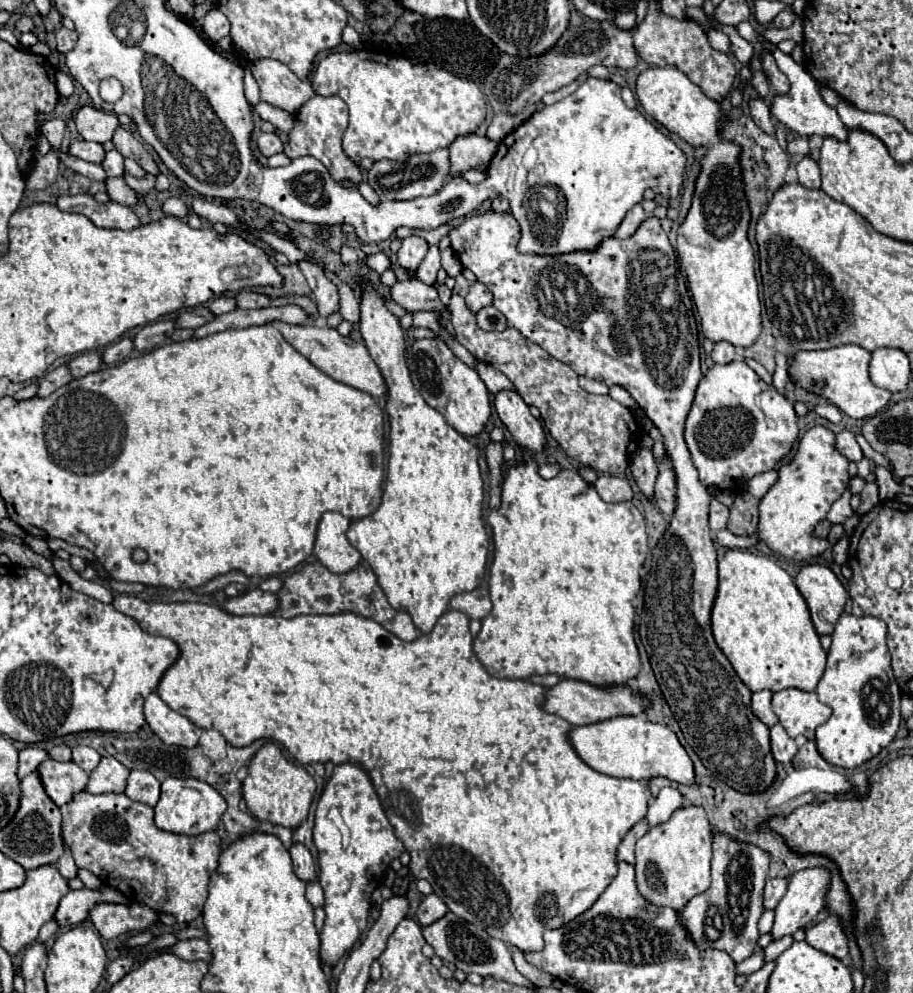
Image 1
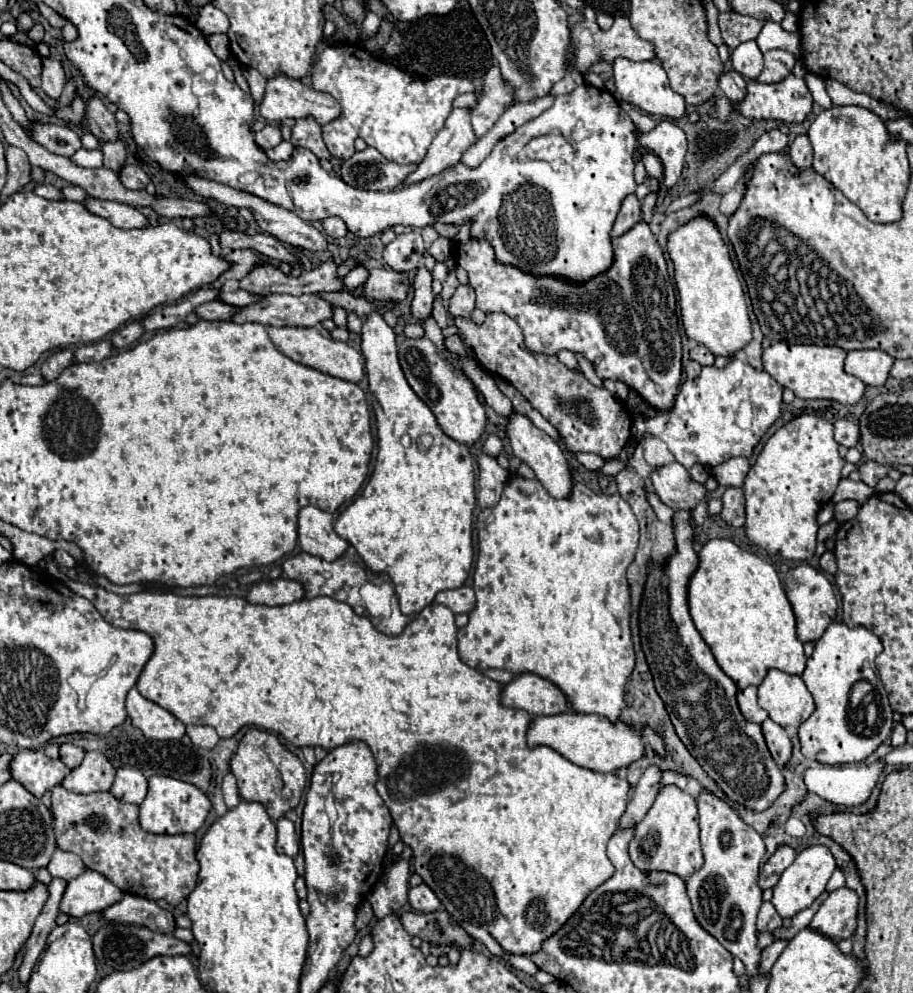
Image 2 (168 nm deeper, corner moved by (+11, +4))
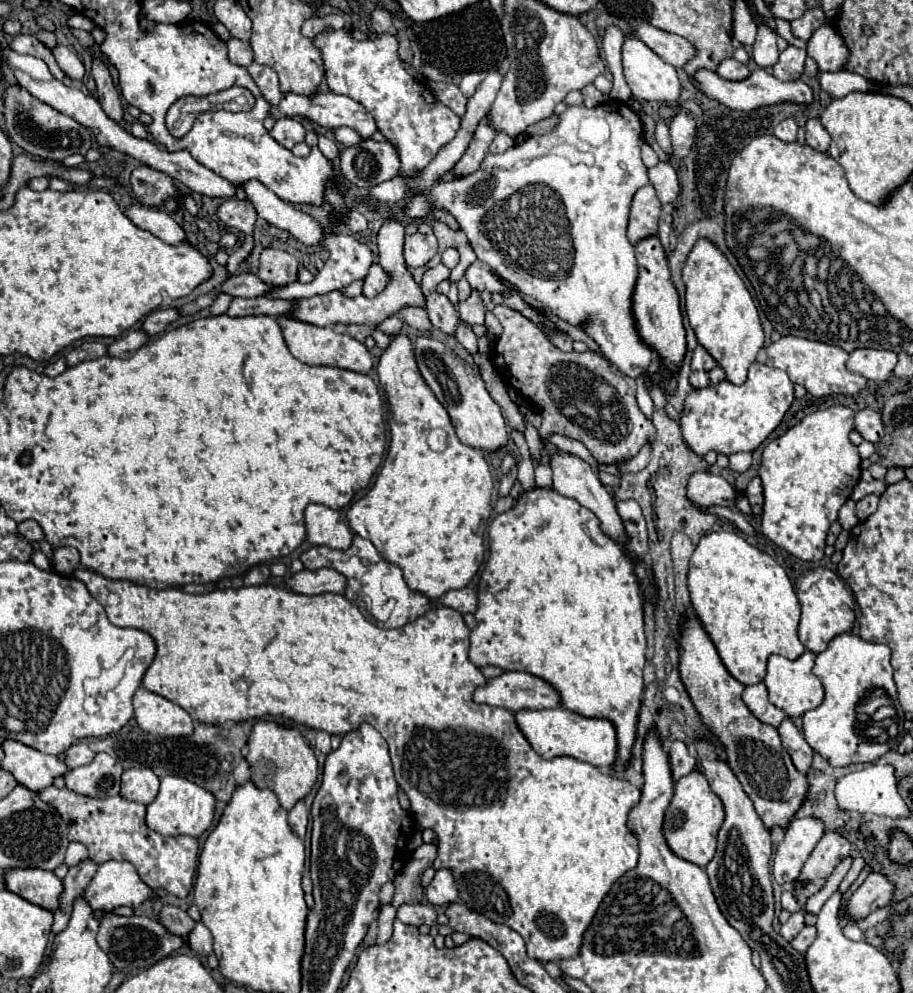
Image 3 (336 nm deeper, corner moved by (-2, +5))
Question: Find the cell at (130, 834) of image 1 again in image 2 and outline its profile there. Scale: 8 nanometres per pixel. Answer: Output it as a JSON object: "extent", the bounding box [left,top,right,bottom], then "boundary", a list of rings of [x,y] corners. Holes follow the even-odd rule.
{"extent":[52,785,198,907],"boundary":[[[62,785],[52,789],[52,815],[58,847],[82,857],[88,869],[108,877],[124,893],[152,901],[166,899],[176,907],[194,891],[198,879],[196,835],[148,833],[138,823],[138,805],[124,803],[112,793],[78,795]]]}

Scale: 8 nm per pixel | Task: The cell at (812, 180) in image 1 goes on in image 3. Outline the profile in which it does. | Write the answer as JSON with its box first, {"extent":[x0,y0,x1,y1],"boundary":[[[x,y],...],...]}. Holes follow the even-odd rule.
{"extent":[805,118,831,152],"boundary":[[[809,118],[805,124],[805,132],[807,132],[807,144],[819,152],[825,152],[829,148],[831,136],[829,132],[823,128],[823,124],[817,118]]]}

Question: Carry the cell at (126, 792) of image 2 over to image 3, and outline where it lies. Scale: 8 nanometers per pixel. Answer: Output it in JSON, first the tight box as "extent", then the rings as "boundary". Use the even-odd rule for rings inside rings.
{"extent":[121,768,159,804],"boundary":[[[129,768],[121,776],[121,796],[125,800],[151,804],[159,792],[159,778],[151,768]]]}

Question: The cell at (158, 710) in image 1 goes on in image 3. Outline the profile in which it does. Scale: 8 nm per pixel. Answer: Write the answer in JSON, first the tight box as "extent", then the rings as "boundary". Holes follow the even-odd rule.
{"extent":[133,686,193,736],"boundary":[[[143,686],[133,696],[137,726],[151,736],[191,736],[193,720],[175,702],[145,690]]]}

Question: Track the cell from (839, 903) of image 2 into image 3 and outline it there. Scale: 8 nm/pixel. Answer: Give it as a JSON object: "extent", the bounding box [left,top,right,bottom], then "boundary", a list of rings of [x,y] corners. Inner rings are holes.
{"extent":[847,872,893,920],"boundary":[[[871,872],[867,880],[851,896],[851,902],[847,908],[849,918],[851,920],[865,918],[873,910],[889,904],[891,900],[893,900],[893,882],[879,872]]]}

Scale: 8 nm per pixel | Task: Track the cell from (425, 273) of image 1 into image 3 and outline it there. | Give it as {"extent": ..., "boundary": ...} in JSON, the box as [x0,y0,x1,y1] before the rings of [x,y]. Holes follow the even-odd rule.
{"extent":[427,294,459,336],"boundary":[[[443,294],[427,296],[427,314],[437,330],[441,330],[443,334],[449,334],[449,336],[455,334],[457,324],[459,324],[459,314],[457,314],[455,306],[447,300],[447,296],[443,296]]]}

